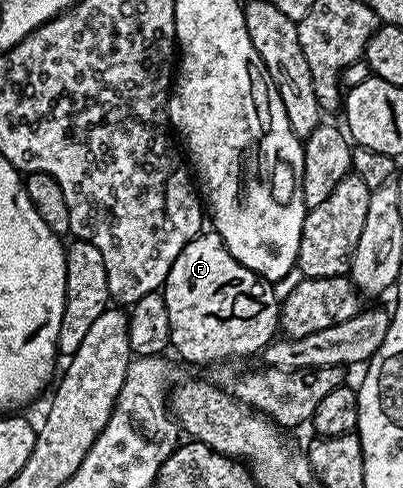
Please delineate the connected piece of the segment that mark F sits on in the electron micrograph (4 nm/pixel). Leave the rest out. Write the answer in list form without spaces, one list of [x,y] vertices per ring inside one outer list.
[[[214,232],[197,234],[186,248],[182,248],[182,252],[178,252],[178,260],[174,260],[162,287],[166,312],[170,312],[171,349],[176,349],[188,362],[220,362],[223,358],[259,355],[277,337],[280,324],[281,301],[275,298],[272,285],[271,281],[234,260],[222,236]]]

